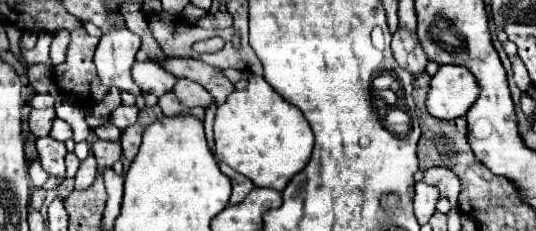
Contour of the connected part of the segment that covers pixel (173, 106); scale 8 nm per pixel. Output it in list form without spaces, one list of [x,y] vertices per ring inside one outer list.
[[[168,92],[168,94],[164,94],[162,98],[160,98],[160,108],[162,108],[162,112],[168,116],[168,118],[174,118],[174,116],[180,116],[180,114],[184,114],[186,112],[186,108],[178,102],[178,98],[176,98],[176,94],[172,94],[172,92]]]

